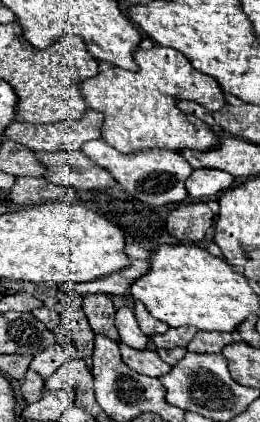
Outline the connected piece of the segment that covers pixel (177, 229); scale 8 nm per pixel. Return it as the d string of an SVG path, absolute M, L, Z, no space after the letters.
M181 203L167 217L169 235L183 243L199 243L213 221L213 211L205 203Z

